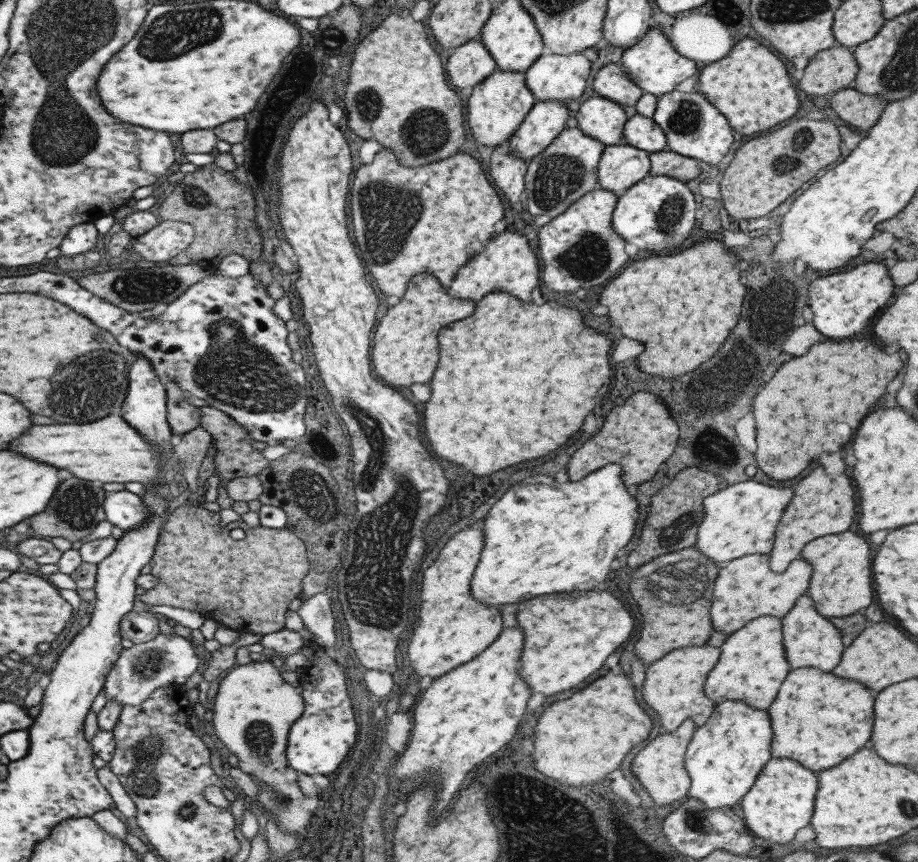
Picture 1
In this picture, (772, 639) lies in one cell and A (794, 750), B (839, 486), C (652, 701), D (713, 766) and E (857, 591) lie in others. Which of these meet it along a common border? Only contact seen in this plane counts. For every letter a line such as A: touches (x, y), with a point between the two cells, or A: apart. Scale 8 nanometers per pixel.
A: touches (777, 690)
B: apart
C: touches (704, 679)
D: touches (741, 702)
E: apart

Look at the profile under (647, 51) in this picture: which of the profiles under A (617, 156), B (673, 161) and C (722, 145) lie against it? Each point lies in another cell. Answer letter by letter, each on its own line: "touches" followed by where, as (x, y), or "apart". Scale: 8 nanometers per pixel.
A: apart
B: apart
C: touches (664, 93)

